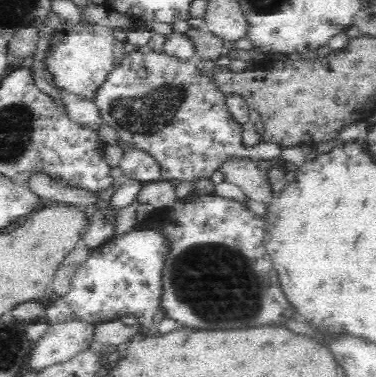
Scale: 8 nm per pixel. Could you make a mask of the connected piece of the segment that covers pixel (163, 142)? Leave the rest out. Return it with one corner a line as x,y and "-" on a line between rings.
143,49
126,53
124,58
122,58
122,62
120,62
120,64
118,64
118,66
116,66
110,74
108,74
104,84
98,88
94,103
96,103
96,107
100,109
100,115
102,115
102,119
104,119
105,124
116,130
119,138
118,142
124,142
127,146
142,149
154,156
154,159
158,161
161,168
161,181
176,179
181,182
187,181
191,183
193,181
208,178
212,176
214,172
219,172
221,170
220,166
224,166
224,164
226,164
226,160
232,160
232,158
237,158
237,160
249,158
255,163
258,161
263,161
273,164
279,162
280,154
282,154
282,150
284,150
284,146
276,142
263,142
254,146
244,145
244,143
242,143
243,125
240,124
240,122
236,122
236,120
232,117
232,114
228,111
228,106
226,105
226,95
218,89
216,85
214,85
212,78
202,75
201,70
197,67
197,62
183,61
182,59
167,55
165,52
157,53

